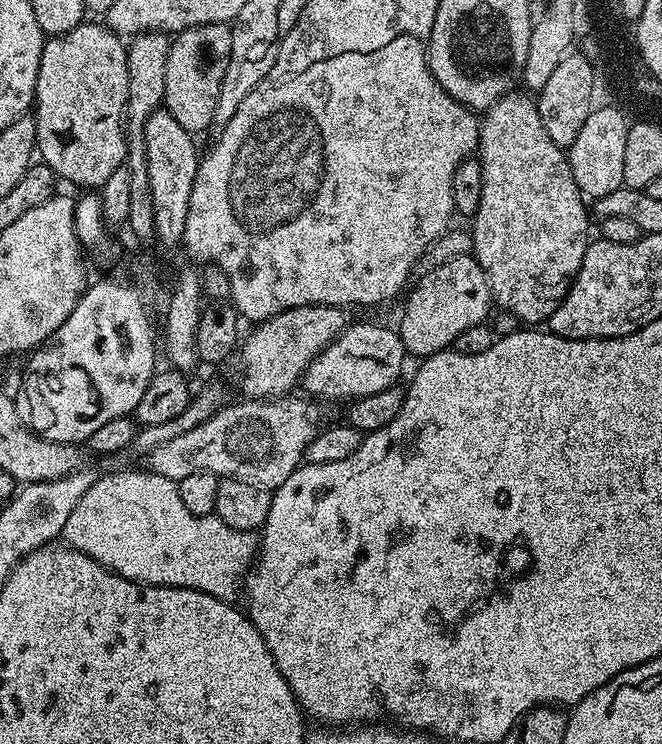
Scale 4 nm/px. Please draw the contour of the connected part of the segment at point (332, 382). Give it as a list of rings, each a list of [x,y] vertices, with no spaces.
[[[349,323],[348,327],[336,337],[332,343],[318,353],[310,362],[310,366],[304,372],[302,388],[305,388],[312,396],[325,396],[328,400],[344,399],[351,401],[358,396],[378,394],[378,390],[386,390],[397,383],[400,376],[400,367],[404,364],[406,353],[404,344],[400,340],[399,331],[383,328],[380,324],[356,324]]]

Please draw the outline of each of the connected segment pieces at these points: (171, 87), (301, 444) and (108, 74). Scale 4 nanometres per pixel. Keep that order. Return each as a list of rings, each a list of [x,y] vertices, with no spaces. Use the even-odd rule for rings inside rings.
[[[228,24],[190,26],[171,37],[170,54],[166,58],[166,90],[163,107],[193,134],[213,127],[214,106],[218,102],[218,89],[226,75],[226,62],[230,62],[232,29]]]
[[[289,394],[271,400],[244,398],[241,404],[226,403],[201,425],[151,449],[147,453],[147,471],[177,482],[186,474],[213,472],[259,488],[274,490],[282,486],[294,469],[301,467],[304,450],[318,431],[308,417],[307,406],[294,397]]]
[[[85,22],[66,34],[44,41],[34,101],[36,152],[61,181],[69,180],[80,190],[99,190],[114,170],[124,167],[124,155],[128,152],[124,141],[124,107],[128,101],[127,61],[125,41],[103,23]]]

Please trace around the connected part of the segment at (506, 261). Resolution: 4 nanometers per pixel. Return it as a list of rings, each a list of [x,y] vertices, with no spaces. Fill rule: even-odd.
[[[513,90],[507,96],[503,96],[498,102],[491,104],[480,120],[478,159],[482,166],[482,196],[481,201],[478,202],[478,210],[470,217],[470,224],[472,224],[470,225],[472,234],[471,255],[477,260],[480,264],[480,269],[486,274],[493,301],[501,309],[516,316],[521,325],[540,326],[551,318],[554,310],[558,310],[558,306],[572,286],[576,271],[582,266],[582,258],[586,254],[590,243],[588,212],[584,209],[584,204],[586,204],[585,197],[581,195],[578,186],[575,185],[567,151],[554,146],[554,142],[550,142],[550,134],[546,134],[546,126],[542,126],[542,118],[536,109],[535,99],[531,95],[525,94],[523,91],[520,91],[520,93],[519,91]]]

